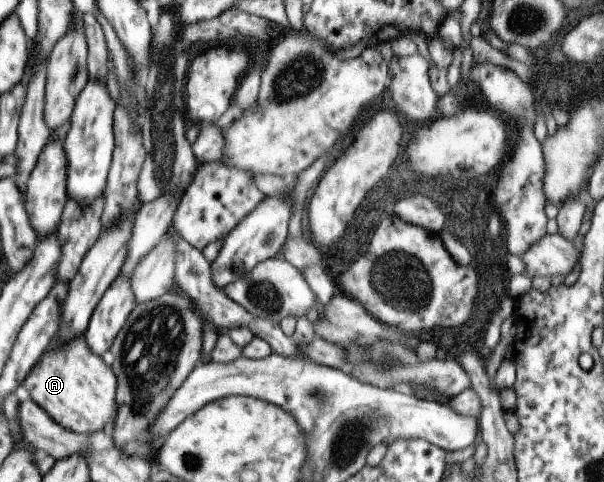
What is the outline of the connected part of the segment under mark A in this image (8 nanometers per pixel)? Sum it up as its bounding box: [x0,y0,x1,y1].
[21,334,116,434]

